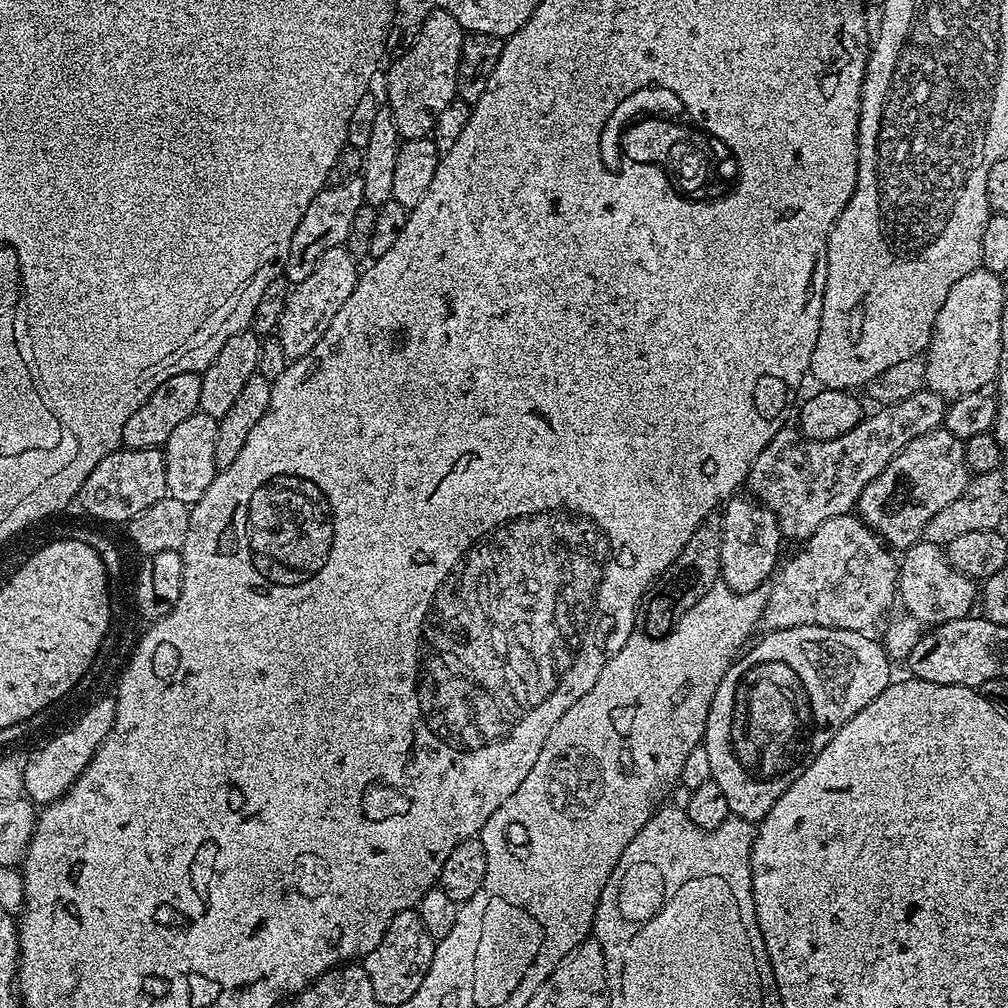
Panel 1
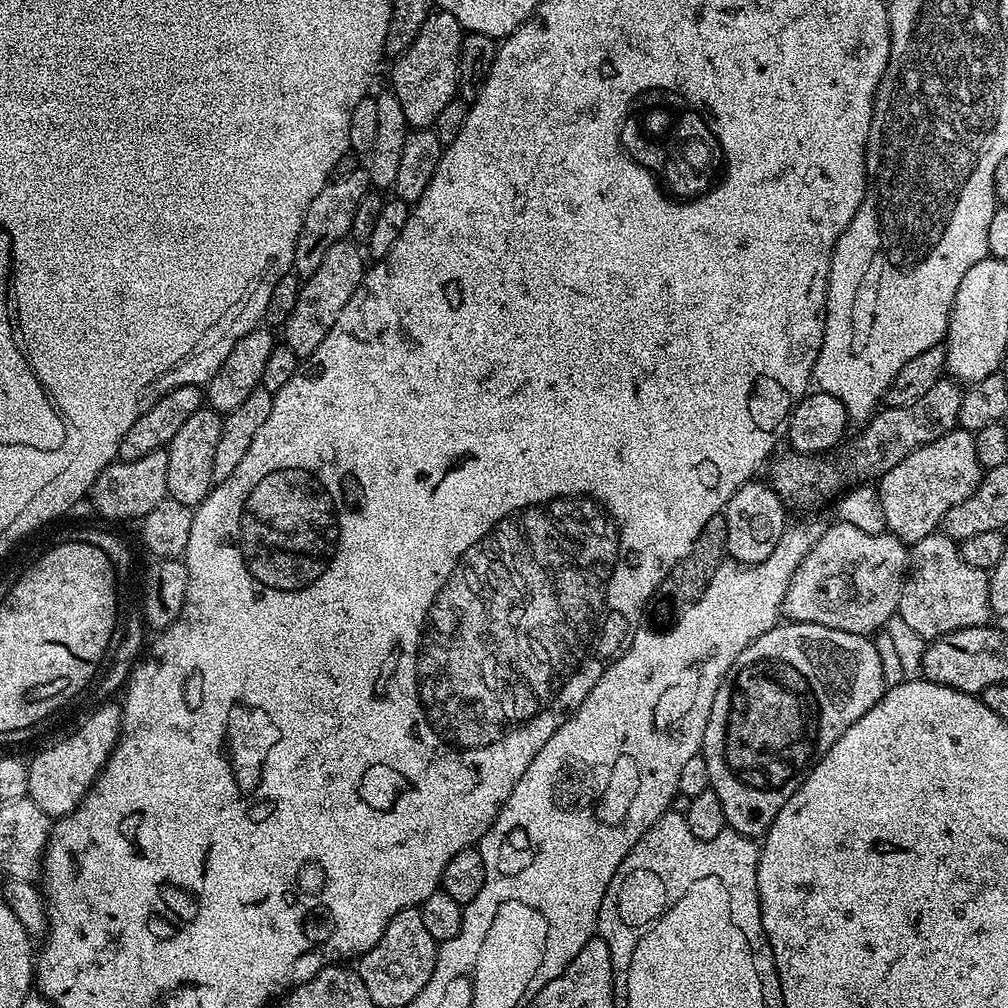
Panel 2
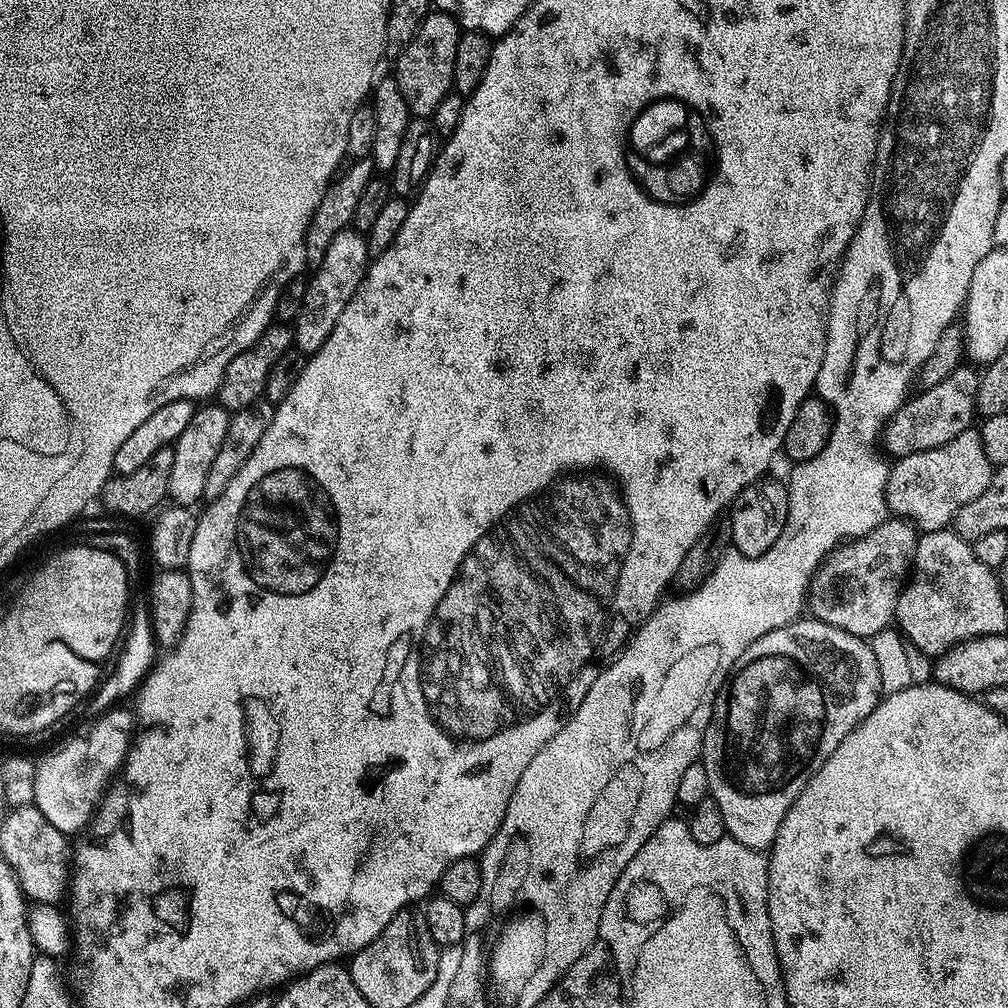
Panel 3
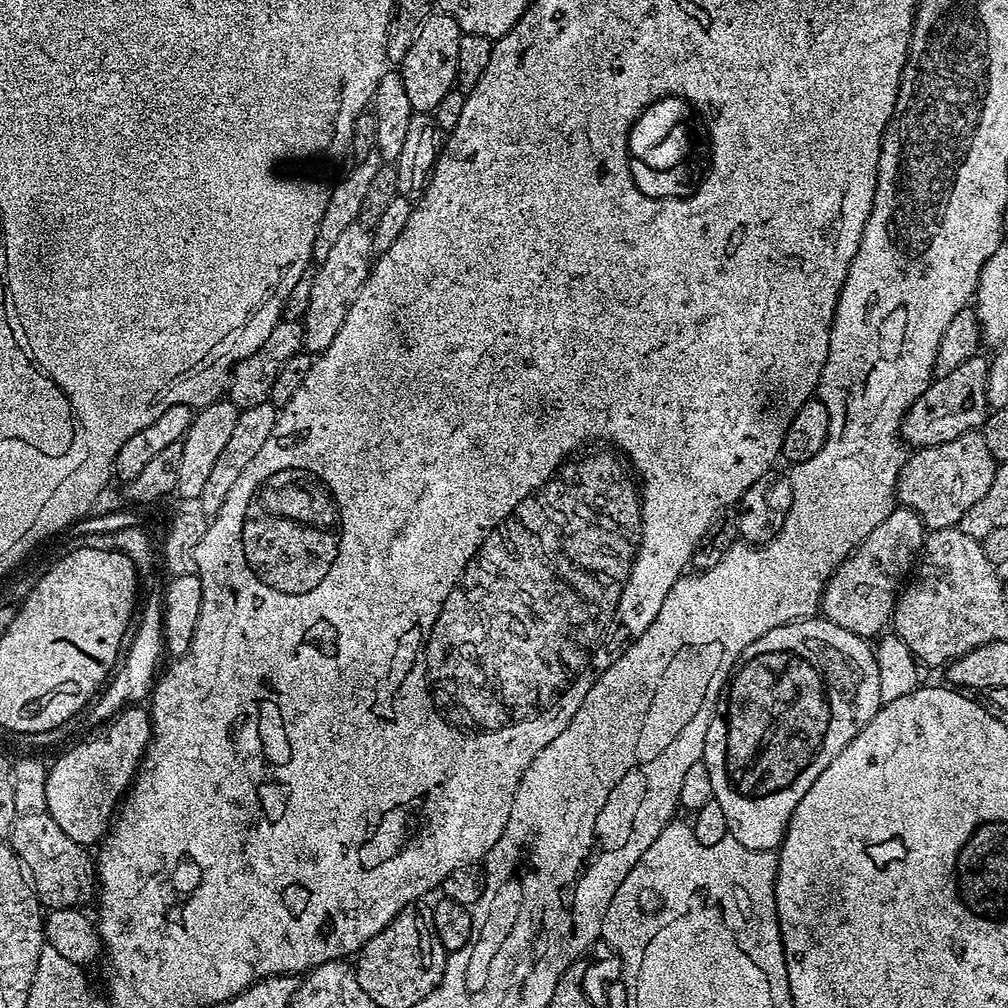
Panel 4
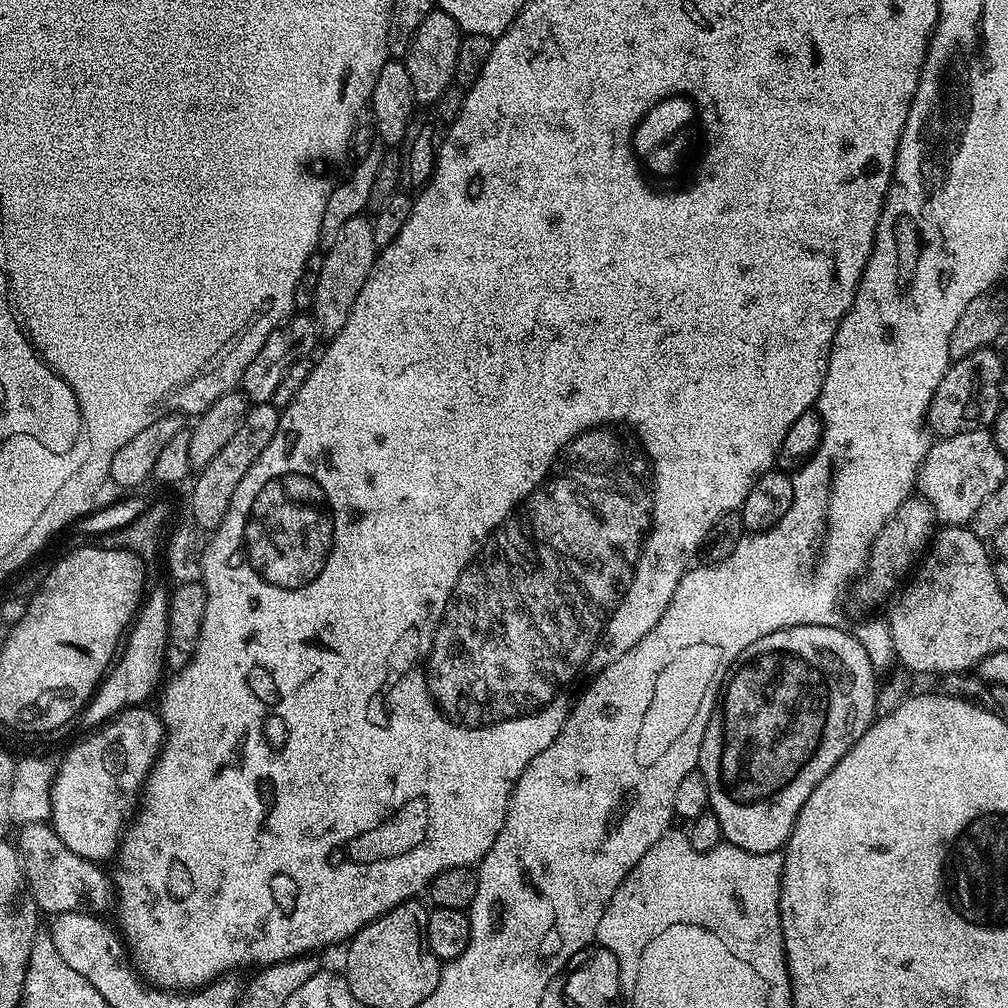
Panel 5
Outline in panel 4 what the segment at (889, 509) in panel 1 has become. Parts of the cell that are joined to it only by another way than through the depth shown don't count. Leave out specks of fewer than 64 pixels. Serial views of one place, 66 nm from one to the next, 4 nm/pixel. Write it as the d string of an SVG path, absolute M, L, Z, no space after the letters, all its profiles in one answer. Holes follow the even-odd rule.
M983 431L967 432L954 438L954 442L942 442L942 446L915 449L900 471L896 499L919 516L925 529L954 528L962 514L990 490L997 467L998 461L990 454Z

